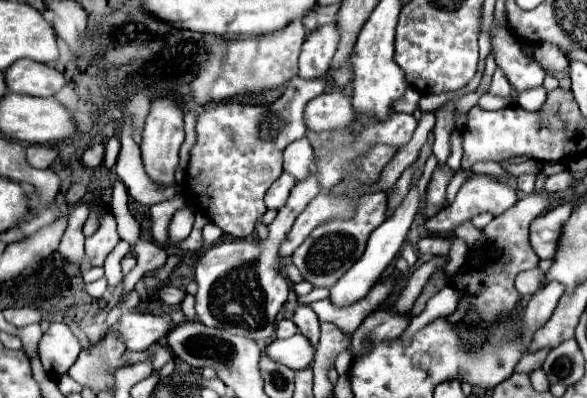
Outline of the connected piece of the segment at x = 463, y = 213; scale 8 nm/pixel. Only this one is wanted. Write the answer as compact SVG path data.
M472 175L472 177L468 177L468 179L464 181L464 185L460 187L460 191L456 193L454 203L452 203L448 209L446 209L446 207L440 209L432 219L428 219L426 227L428 227L430 231L434 231L434 233L450 235L450 233L454 233L454 227L460 225L462 221L470 221L474 215L484 213L484 211L490 211L490 213L494 213L494 215L500 215L500 213L504 213L506 209L510 209L516 201L518 201L518 193L516 193L510 185L506 185L506 183L502 183L502 181L496 181L496 179L492 179L492 177L486 177L486 175Z

